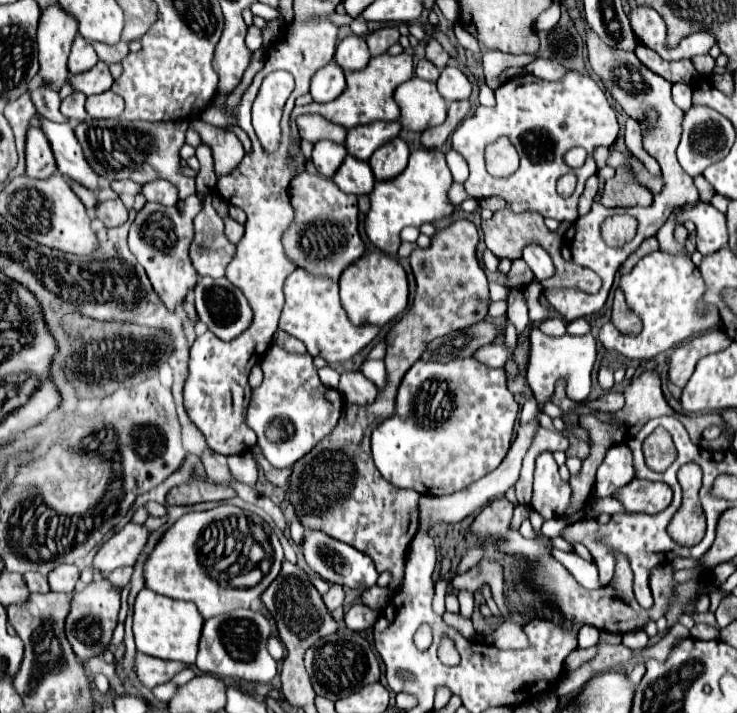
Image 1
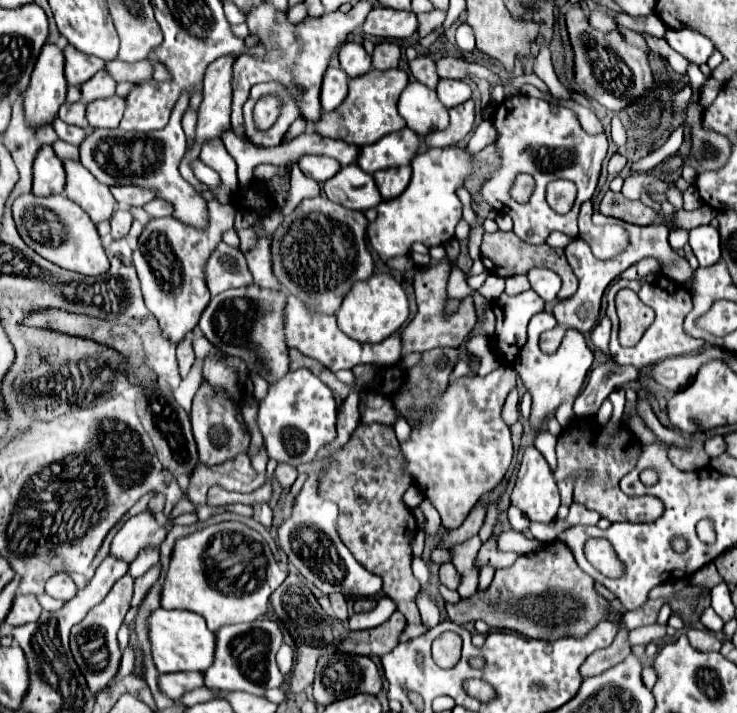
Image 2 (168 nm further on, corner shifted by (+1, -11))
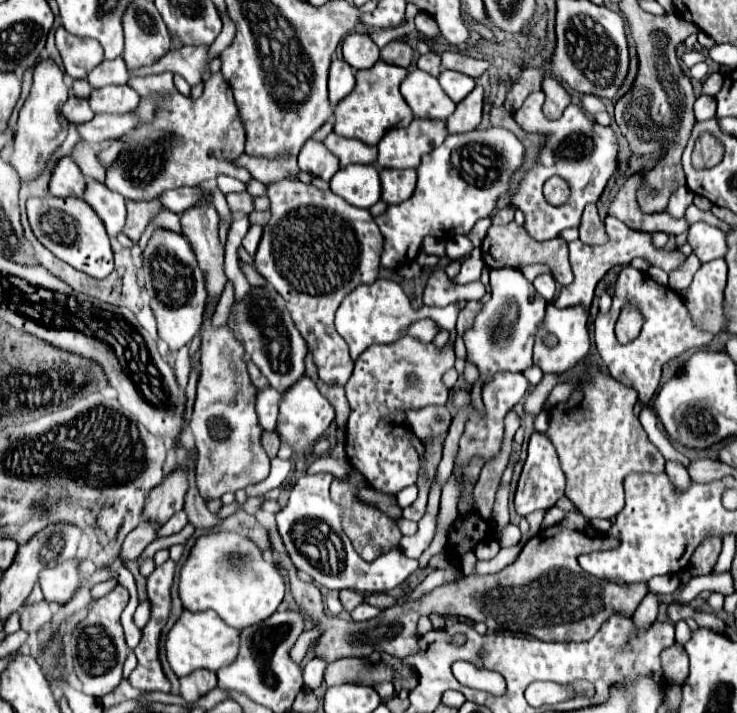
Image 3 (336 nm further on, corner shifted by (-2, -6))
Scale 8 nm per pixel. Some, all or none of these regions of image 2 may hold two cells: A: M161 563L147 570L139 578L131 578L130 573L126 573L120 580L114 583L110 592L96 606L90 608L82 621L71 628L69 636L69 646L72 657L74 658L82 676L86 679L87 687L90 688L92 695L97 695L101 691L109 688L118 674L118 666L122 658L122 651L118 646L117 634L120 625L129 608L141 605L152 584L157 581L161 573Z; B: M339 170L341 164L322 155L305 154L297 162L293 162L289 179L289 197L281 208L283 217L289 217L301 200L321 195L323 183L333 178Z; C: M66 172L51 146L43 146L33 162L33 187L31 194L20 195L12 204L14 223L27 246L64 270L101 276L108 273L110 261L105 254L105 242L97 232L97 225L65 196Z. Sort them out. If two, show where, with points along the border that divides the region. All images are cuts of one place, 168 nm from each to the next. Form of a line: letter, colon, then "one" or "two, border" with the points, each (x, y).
A: two, border (134, 579), (132, 596), (129, 601), (130, 607)
B: two, border (297, 162), (298, 167), (321, 186)
C: two, border (32, 193), (39, 196), (64, 193)

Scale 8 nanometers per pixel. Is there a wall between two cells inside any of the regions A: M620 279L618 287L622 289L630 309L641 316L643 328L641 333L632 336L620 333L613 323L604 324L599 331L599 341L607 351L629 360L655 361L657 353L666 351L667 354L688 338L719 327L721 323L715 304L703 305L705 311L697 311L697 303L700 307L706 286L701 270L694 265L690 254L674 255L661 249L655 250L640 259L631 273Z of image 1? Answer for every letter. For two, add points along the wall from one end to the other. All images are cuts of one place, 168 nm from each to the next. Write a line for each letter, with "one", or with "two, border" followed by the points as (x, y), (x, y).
A: one

